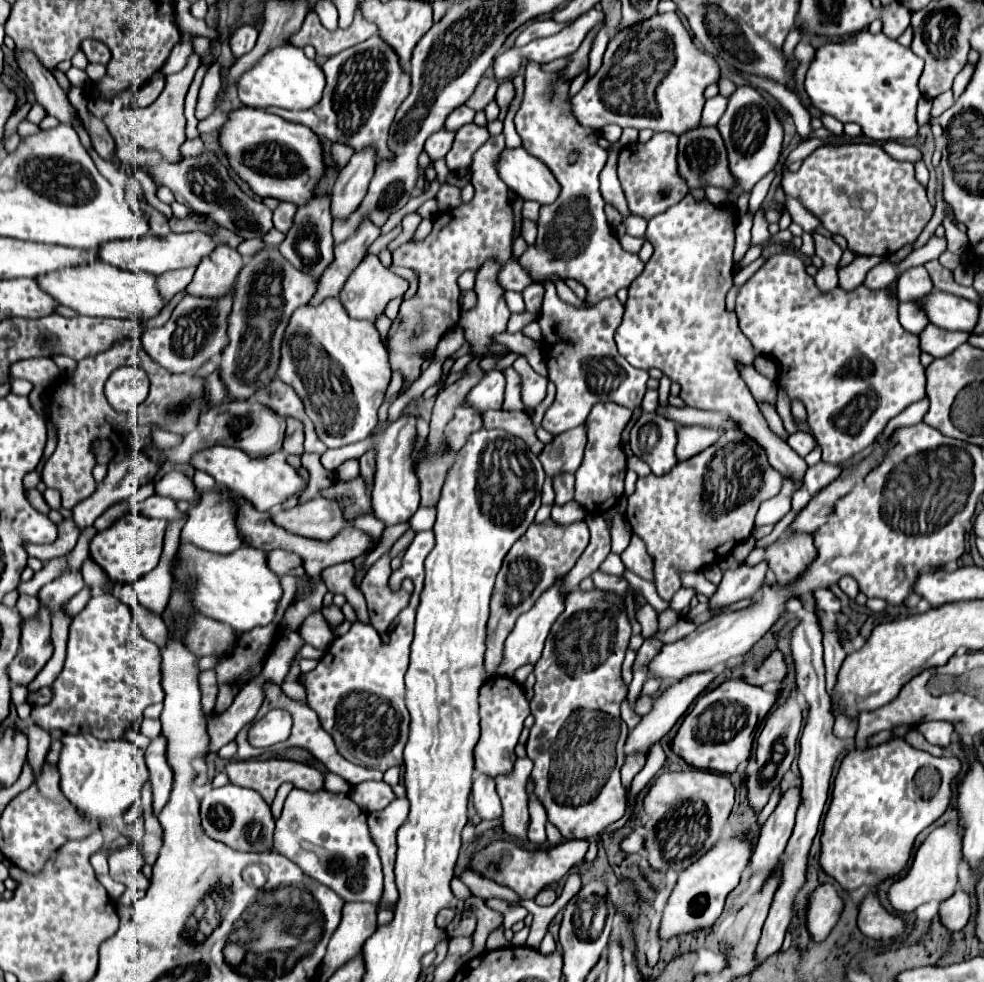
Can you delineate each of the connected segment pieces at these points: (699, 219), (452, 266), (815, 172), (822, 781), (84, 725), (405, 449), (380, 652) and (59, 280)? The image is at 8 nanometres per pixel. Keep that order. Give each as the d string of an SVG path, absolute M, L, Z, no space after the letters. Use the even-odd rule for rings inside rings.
M688 193L680 203L670 207L668 211L656 215L648 221L646 239L654 247L654 255L646 263L642 275L630 285L628 289L628 309L624 313L622 325L616 331L616 345L618 353L638 369L660 369L672 381L680 383L682 387L682 401L688 407L704 409L704 411L722 411L728 413L732 421L736 421L738 429L748 433L766 453L768 463L782 475L796 483L798 489L804 487L806 475L806 461L800 459L788 443L768 429L764 415L760 413L748 385L740 377L736 369L736 361L752 363L756 353L748 337L740 331L736 313L726 311L724 299L732 287L732 271L734 271L734 227L736 227L736 213L730 207L714 207L708 201L696 203L694 197Z
M504 135L490 137L472 157L472 185L474 185L474 199L466 205L442 211L434 217L434 227L428 237L422 241L408 241L398 247L392 257L394 265L410 267L418 271L418 291L412 299L406 299L398 311L398 323L392 321L388 331L388 355L392 371L402 373L404 387L400 395L422 375L420 365L426 359L426 351L434 351L438 341L444 337L446 331L456 327L460 317L458 305L458 283L456 279L466 269L478 269L484 265L486 259L508 261L510 259L510 245L512 245L512 231L514 231L514 213L512 205L506 197L506 183L498 177L494 161L504 149Z
M826 145L816 149L804 159L798 171L786 169L782 173L782 187L786 195L798 199L804 209L814 213L830 233L838 233L848 241L848 249L854 255L882 255L888 257L896 253L906 243L914 243L922 233L924 225L930 221L934 209L926 199L926 189L914 177L914 165L908 161L896 161L876 145L842 145L844 163L840 167L840 145Z
M802 595L798 597L804 609L804 615L798 623L798 627L794 627L792 631L792 659L794 659L794 667L796 667L796 683L798 683L798 691L804 695L810 713L800 737L800 773L802 773L802 805L798 809L796 815L796 827L794 833L788 841L788 847L782 855L782 883L774 895L768 919L762 927L762 935L756 947L756 965L762 965L770 955L778 953L784 941L784 933L786 927L790 923L792 917L792 903L794 903L794 895L798 893L798 889L802 887L804 879L806 879L806 867L808 867L808 853L810 853L810 845L812 839L818 831L820 825L820 817L828 799L828 787L830 787L830 777L832 777L832 767L834 761L838 759L838 755L844 753L844 741L838 739L832 733L832 725L834 725L834 713L832 713L832 699L826 693L824 687L824 661L822 661L822 629L820 629L820 617L818 617L818 605L814 595Z
M94 595L90 603L84 607L84 611L80 611L70 625L66 663L62 673L52 683L52 701L44 707L34 707L30 717L46 731L90 731L98 739L120 739L128 729L142 721L142 713L148 705L164 701L164 689L160 681L160 649L140 633L138 625L132 621L130 607L112 595Z
M414 413L412 417L400 417L390 427L386 427L380 435L370 437L368 441L358 441L356 445L346 445L340 449L328 449L320 457L322 467L334 473L342 461L346 461L350 457L364 455L366 451L374 451L376 485L372 491L372 507L374 507L374 517L382 519L386 525L396 525L396 523L408 521L416 513L416 509L420 507L420 493L418 493L420 481L412 473L412 461L410 461L414 437L416 437L416 417L418 417L418 413Z
M432 531L416 533L414 541L410 543L410 547L402 557L402 567L398 571L393 571L390 576L389 585L392 590L398 590L401 582L405 578L410 578L414 583L414 591L410 603L396 615L396 621L392 621L390 625L388 645L380 641L380 635L372 629L372 625L356 621L346 635L334 639L334 643L320 659L320 663L310 673L304 673L300 677L302 685L306 687L308 707L318 713L322 729L330 733L340 755L362 767L380 769L382 773L390 767L402 765L402 751L408 741L410 715L404 703L406 701L404 673L408 669L410 643L414 637L414 615L418 607L418 595L424 583L424 559L432 551L432 547L434 547ZM366 697L370 697L370 701L366 701ZM398 725L400 725L400 741L398 741L398 731L392 729Z
M96 261L96 265L78 265L76 269L58 269L56 273L44 273L44 277L36 277L36 283L40 289L44 289L44 293L54 297L54 301L74 309L78 315L150 319L166 307L156 289L154 275L128 273L104 261Z

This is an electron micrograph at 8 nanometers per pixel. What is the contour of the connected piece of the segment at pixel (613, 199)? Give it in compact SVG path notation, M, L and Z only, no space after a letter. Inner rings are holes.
M612 145L608 147L608 159L606 165L600 173L600 191L606 203L612 203L618 207L618 211L622 213L622 217L628 217L628 205L626 205L626 197L624 191L620 187L620 181L617 177L617 163L620 151L612 149Z

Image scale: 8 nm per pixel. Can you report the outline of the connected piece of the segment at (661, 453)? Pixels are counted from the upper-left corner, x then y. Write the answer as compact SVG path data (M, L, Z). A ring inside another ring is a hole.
M642 413L642 417L634 423L634 427L630 431L630 447L636 457L640 457L642 461L646 461L650 465L654 475L666 475L678 463L676 455L674 455L676 423L666 417L660 417L658 413Z

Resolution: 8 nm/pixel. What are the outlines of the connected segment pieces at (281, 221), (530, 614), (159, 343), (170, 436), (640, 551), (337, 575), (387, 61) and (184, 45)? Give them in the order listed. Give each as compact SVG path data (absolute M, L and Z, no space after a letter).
M280 201L280 205L274 209L274 227L282 233L288 233L288 229L292 227L294 213L296 213L296 205L288 201Z
M556 581L556 585L550 587L550 589L544 593L544 597L540 597L540 599L534 603L534 607L532 607L530 611L522 613L522 615L516 619L516 625L514 625L512 633L508 635L508 639L506 639L506 643L504 643L504 661L502 661L500 669L496 669L496 677L500 677L500 675L502 675L502 677L512 677L518 667L522 667L522 665L526 665L526 663L534 665L534 663L540 659L544 641L546 641L546 637L548 637L548 631L550 631L552 623L558 619L558 615L562 613L562 609L564 609L564 597L560 595L560 583L562 583L562 581Z
M232 291L218 299L184 295L172 317L160 329L148 329L142 335L146 353L170 373L192 373L206 361L216 359L228 345L228 313L232 313Z
M154 429L154 431L152 431L152 441L154 441L154 445L156 445L160 451L164 451L164 449L168 449L168 447L176 447L176 445L182 441L182 437L176 435L176 433L168 433L166 429Z
M632 535L632 541L630 541L628 549L622 553L622 561L624 561L628 571L632 571L638 577L654 583L652 581L652 557L648 555L646 545L638 535Z
M338 563L338 565L332 565L328 569L322 571L322 579L328 587L330 593L342 593L346 597L346 601L356 607L356 615L360 619L364 619L364 623L370 623L370 617L368 617L368 609L366 609L366 601L360 593L360 589L356 589L352 585L352 577L356 573L356 567L354 563Z
M374 35L356 47L344 49L342 53L330 57L322 69L326 75L326 87L322 99L312 109L288 111L272 107L266 111L306 125L316 135L322 135L332 143L344 143L352 147L354 153L362 149L374 149L378 161L390 161L392 151L388 149L388 131L396 109L410 93L410 73L400 69L400 57L396 57L396 51L378 35Z
M182 33L182 39L180 43L172 49L166 63L162 66L161 71L163 74L170 75L178 72L178 69L182 69L182 65L186 65L186 57L192 53L192 43L190 43L192 35L190 33Z

